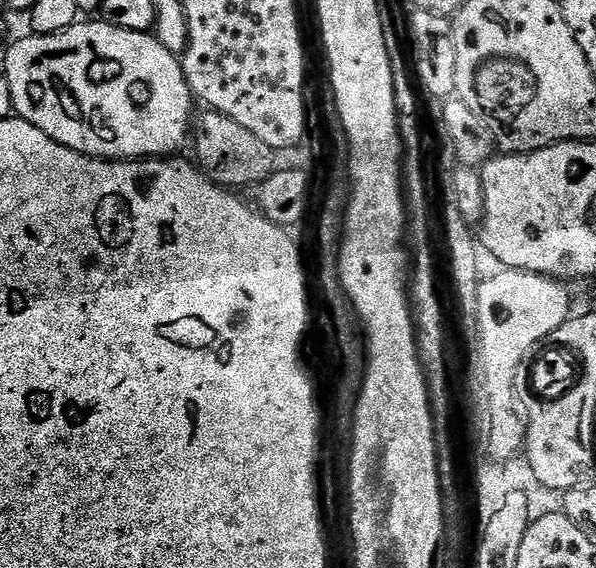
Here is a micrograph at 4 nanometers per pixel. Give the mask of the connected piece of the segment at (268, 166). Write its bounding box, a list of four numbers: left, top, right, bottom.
[192,110,276,190]

